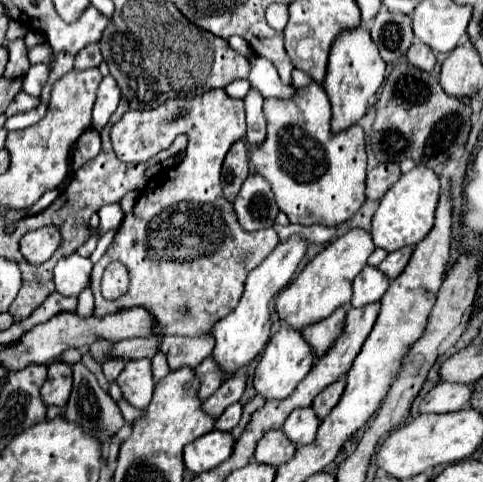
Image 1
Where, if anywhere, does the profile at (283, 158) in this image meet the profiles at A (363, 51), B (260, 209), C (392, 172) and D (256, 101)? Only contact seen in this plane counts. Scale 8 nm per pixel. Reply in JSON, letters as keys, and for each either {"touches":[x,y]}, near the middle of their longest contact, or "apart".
{"A":{"touches":[329,114]},"B":{"touches":[270,187]},"C":{"touches":[364,185]},"D":{"touches":[266,127]}}

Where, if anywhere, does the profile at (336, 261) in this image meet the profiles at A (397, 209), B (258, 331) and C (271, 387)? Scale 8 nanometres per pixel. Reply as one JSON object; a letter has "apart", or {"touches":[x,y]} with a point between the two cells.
{"A":{"touches":[372,239]},"B":{"touches":[279,292]},"C":{"touches":[291,327]}}

